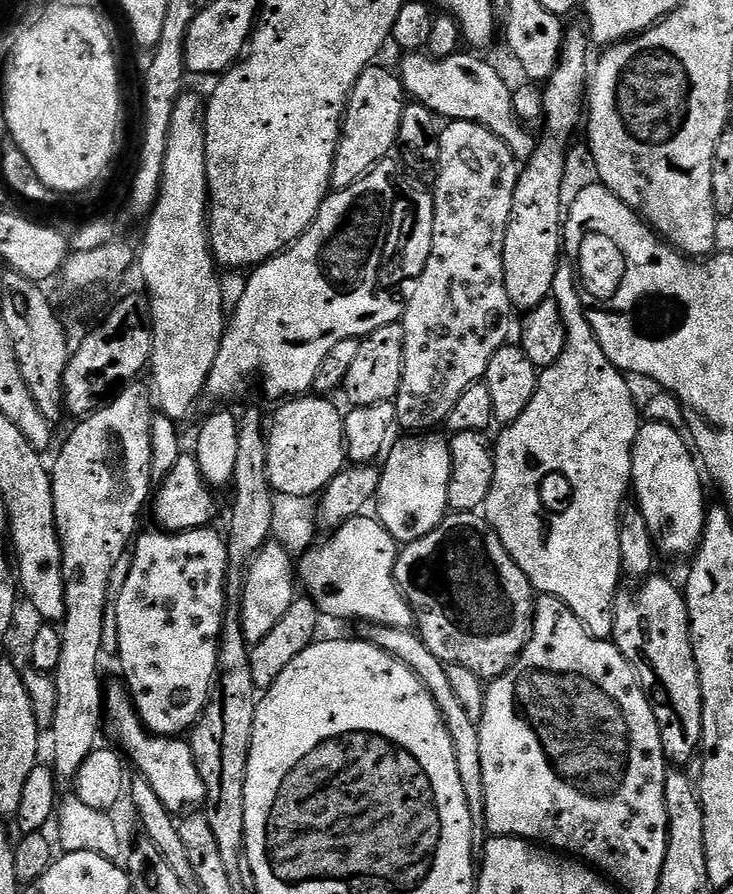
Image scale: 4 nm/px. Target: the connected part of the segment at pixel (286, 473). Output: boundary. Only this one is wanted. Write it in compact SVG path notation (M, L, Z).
M304 394L281 403L284 405L273 414L272 420L270 416L270 423L266 428L268 433L266 462L273 493L315 497L323 493L330 481L346 467L344 417L341 409L336 409L328 400L331 399L320 394Z

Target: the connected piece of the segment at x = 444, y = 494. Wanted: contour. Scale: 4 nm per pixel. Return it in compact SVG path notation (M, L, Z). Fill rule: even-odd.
M438 432L411 433L391 443L385 455L377 492L377 519L398 544L417 541L447 516L452 473L451 443Z

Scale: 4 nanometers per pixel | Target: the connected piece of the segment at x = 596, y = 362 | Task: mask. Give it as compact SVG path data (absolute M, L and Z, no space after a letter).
M561 262L554 274L554 286L552 287L551 299L555 300L562 310L562 322L566 326L566 346L562 350L562 358L558 358L556 364L540 372L540 381L534 390L534 398L530 398L530 406L522 410L522 414L513 424L507 425L500 437L495 437L494 451L496 461L494 462L494 482L490 486L490 494L486 498L482 515L488 521L488 525L498 534L502 546L518 562L518 566L526 574L528 581L532 583L537 593L545 596L553 596L566 606L587 626L588 633L599 640L612 640L614 630L614 618L616 617L616 593L622 587L622 550L619 546L620 522L622 513L625 511L624 499L629 499L630 485L632 483L632 447L636 441L636 435L640 433L642 423L642 412L636 409L636 400L632 397L632 388L627 384L625 373L616 368L606 358L598 338L588 321L588 315L584 309L584 296L581 285L578 283L577 273L573 265L568 262Z

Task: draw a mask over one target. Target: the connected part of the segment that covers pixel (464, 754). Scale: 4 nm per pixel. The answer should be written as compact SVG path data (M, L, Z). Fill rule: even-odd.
M364 622L359 625L359 639L367 644L378 646L386 654L390 654L398 662L402 662L422 682L422 686L430 694L430 698L440 711L442 722L446 726L448 735L446 739L454 746L454 758L458 762L458 778L462 778L462 790L466 790L468 805L472 811L473 825L480 826L484 822L486 810L486 790L482 786L482 742L480 741L480 726L462 706L461 700L456 697L452 683L450 683L446 670L448 665L443 664L436 655L426 646L419 631L412 628L395 628L385 624Z

